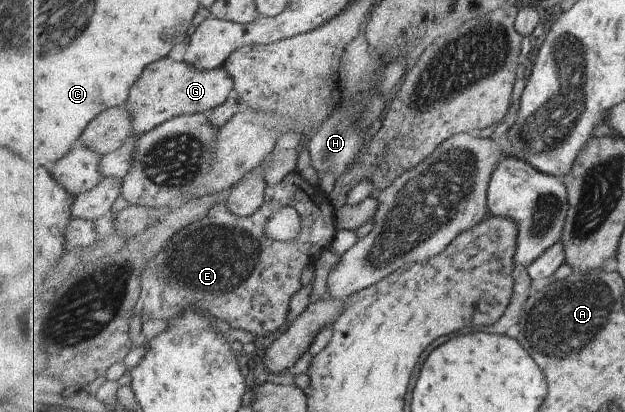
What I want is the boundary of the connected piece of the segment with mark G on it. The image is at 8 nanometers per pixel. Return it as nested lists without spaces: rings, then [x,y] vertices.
[[[166,57],[146,67],[142,77],[131,88],[125,106],[134,116],[134,135],[140,137],[174,117],[205,114],[223,105],[233,93],[231,91],[234,91],[234,78],[225,68],[205,71],[184,61],[177,62]]]

